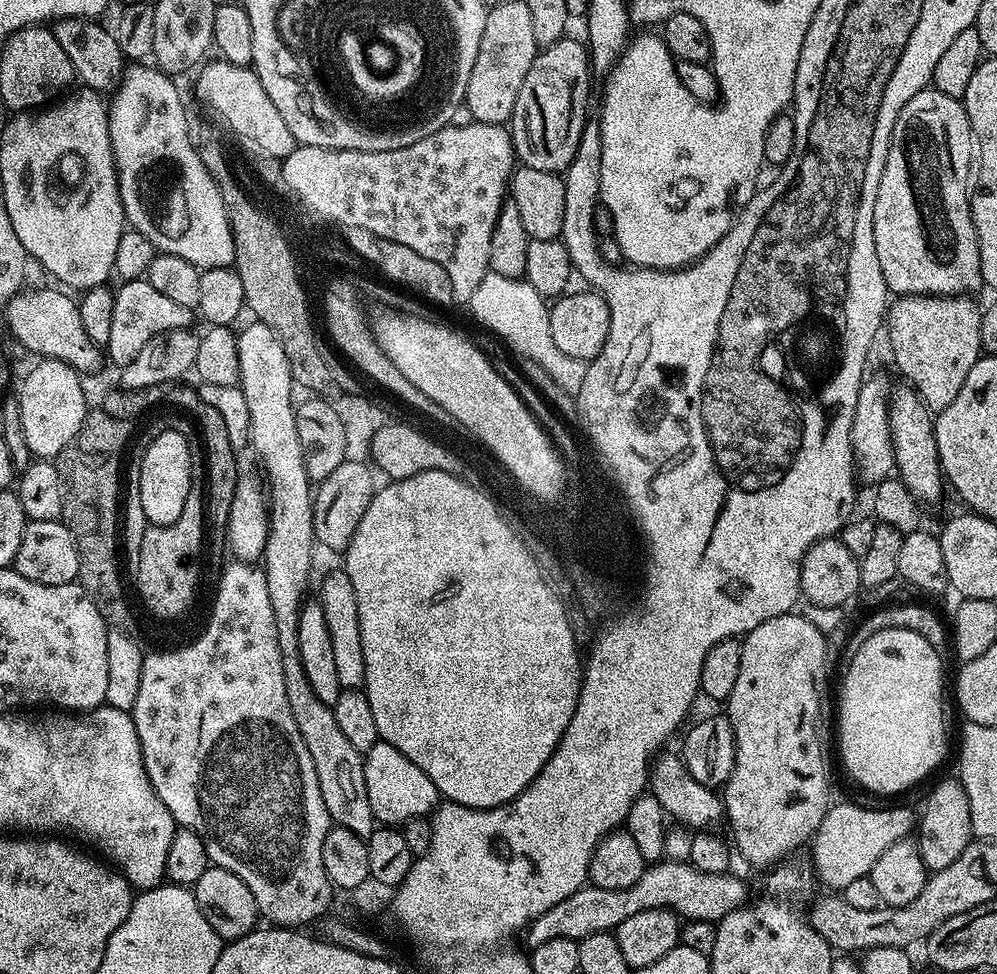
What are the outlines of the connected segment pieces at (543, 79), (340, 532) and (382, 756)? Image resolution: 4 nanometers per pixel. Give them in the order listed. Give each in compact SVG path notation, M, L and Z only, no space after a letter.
M565 38L543 45L537 51L530 66L530 74L526 74L522 90L518 90L518 102L514 102L514 114L510 121L516 159L523 167L563 174L570 166L570 158L578 146L578 138L586 123L584 111L588 108L588 76L590 77L590 57L587 47L581 41L579 44L576 40Z
M344 459L342 466L330 473L330 478L319 481L312 502L312 535L315 543L337 554L347 549L350 538L354 538L354 530L358 530L358 522L362 522L362 514L366 514L366 506L370 506L378 491L378 484L372 481L373 469L367 463L364 465L362 461L352 459Z
M378 742L370 751L363 753L366 774L366 798L370 798L370 810L384 826L402 826L419 816L427 817L437 807L438 793L434 782L406 758L394 746Z

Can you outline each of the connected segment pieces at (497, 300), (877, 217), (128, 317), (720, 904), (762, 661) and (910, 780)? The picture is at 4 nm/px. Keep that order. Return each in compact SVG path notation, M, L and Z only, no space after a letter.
M490 270L482 282L478 282L478 290L474 290L470 301L471 308L473 318L478 323L485 324L494 335L501 336L517 352L517 357L538 362L538 366L542 366L542 370L546 370L546 374L550 374L550 378L554 378L562 390L579 394L582 378L586 378L588 361L570 358L570 354L558 350L554 334L550 334L548 329L549 305L545 297L540 296L538 290L534 290L534 286L530 286L527 280L506 278Z
M934 86L923 88L918 94L914 94L914 98L910 98L910 102L906 102L906 106L898 114L898 118L894 122L894 130L892 131L892 141L888 147L888 157L886 158L886 166L882 170L882 178L878 182L878 198L874 198L874 250L878 254L878 266L882 266L882 278L886 278L886 286L889 293L901 296L962 296L965 294L975 293L976 287L981 287L980 279L980 251L978 250L978 238L974 230L974 222L972 221L972 198L970 195L970 181L974 176L974 137L972 127L968 121L968 115L964 109L963 103L957 97L950 94L942 94Z
M147 278L142 280L125 280L115 289L116 297L114 298L114 319L110 325L110 338L106 345L106 356L109 361L112 360L116 366L123 366L134 362L134 358L138 358L138 354L142 354L142 346L146 346L146 342L150 342L150 338L154 338L158 334L166 334L170 330L178 330L179 328L191 329L192 316L194 320L193 309L186 306L178 306L178 302L165 298L163 294L158 294L158 290L154 290L154 286L150 286Z
M661 859L645 867L642 878L626 890L606 890L595 886L585 886L572 896L562 898L558 906L550 906L546 914L534 918L526 929L529 949L550 942L550 938L570 938L577 942L590 938L590 934L612 932L626 918L651 908L670 908L685 921L710 920L718 922L736 908L745 907L749 899L748 888L728 872L703 872L691 864L680 860Z
M795 611L787 612L781 616L770 618L766 622L762 622L762 626L754 626L754 630L750 630L743 637L740 649L742 650L742 663L738 665L738 679L734 682L734 690L730 690L726 701L726 715L730 726L734 730L734 738L736 739L736 757L734 758L734 770L730 774L730 778L722 785L722 799L724 801L724 816L726 824L732 827L731 843L736 843L735 851L745 856L750 863L756 868L767 869L769 866L776 866L785 859L787 852L795 850L799 844L807 845L812 837L816 835L818 826L822 822L822 818L827 814L830 807L830 799L828 800L828 768L824 765L824 752L820 749L820 732L816 729L816 723L820 720L820 691L824 688L824 667L828 664L828 644L825 633L818 630L818 626L814 626L814 622L810 622Z
M887 628L882 630L878 634L874 634L870 638L866 638L866 642L862 642L862 646L854 654L852 660L847 661L846 667L848 669L844 672L844 681L840 684L840 760L844 763L844 768L865 788L868 792L881 792L884 796L892 796L895 792L904 792L907 788L915 786L919 780L924 780L940 763L944 760L944 751L948 748L948 732L944 729L944 668L940 665L940 659L942 659L941 653L934 650L934 646L930 646L930 642L926 642L926 638L922 638L922 634L914 634L914 630L898 630L897 628Z

